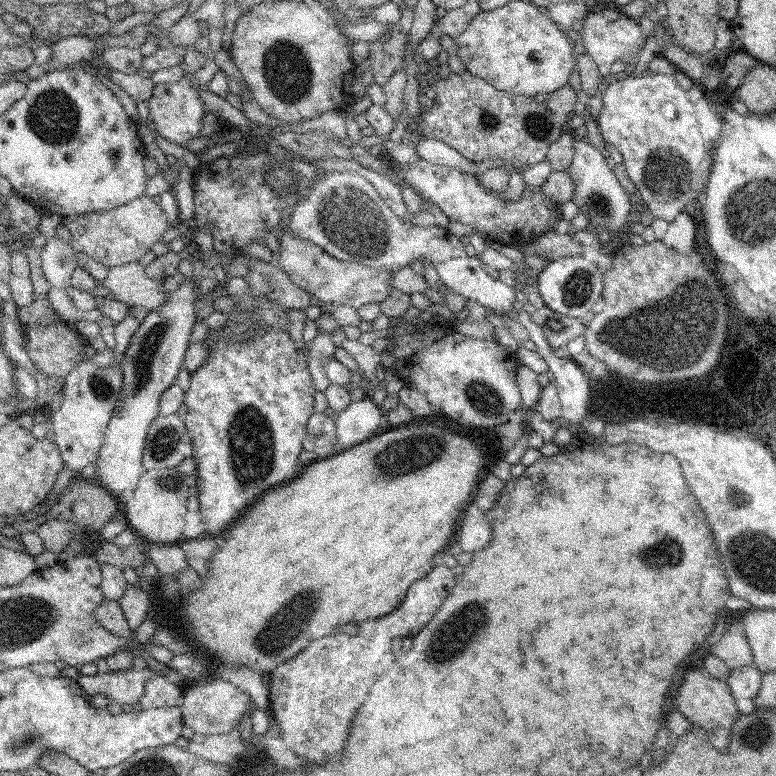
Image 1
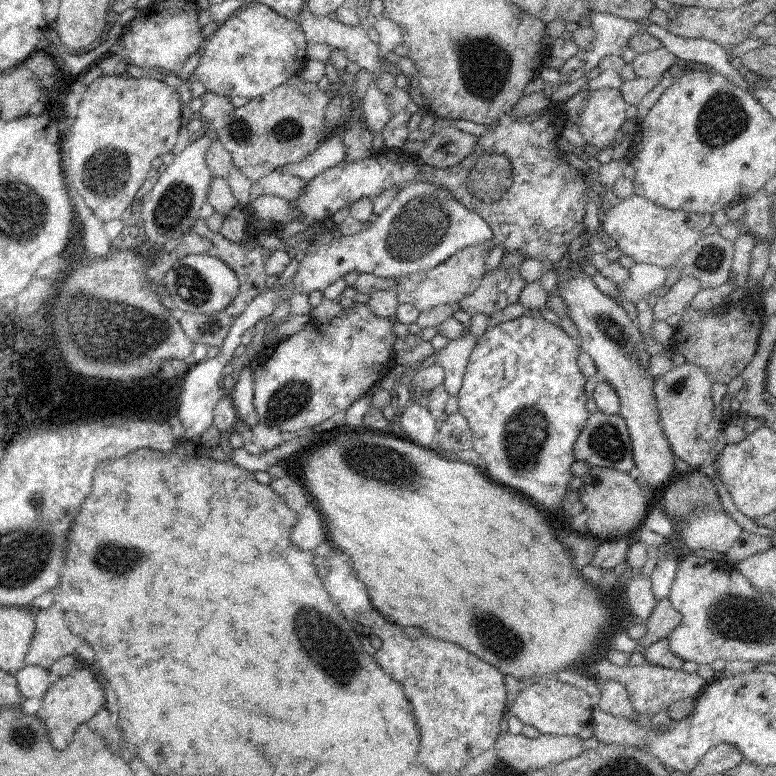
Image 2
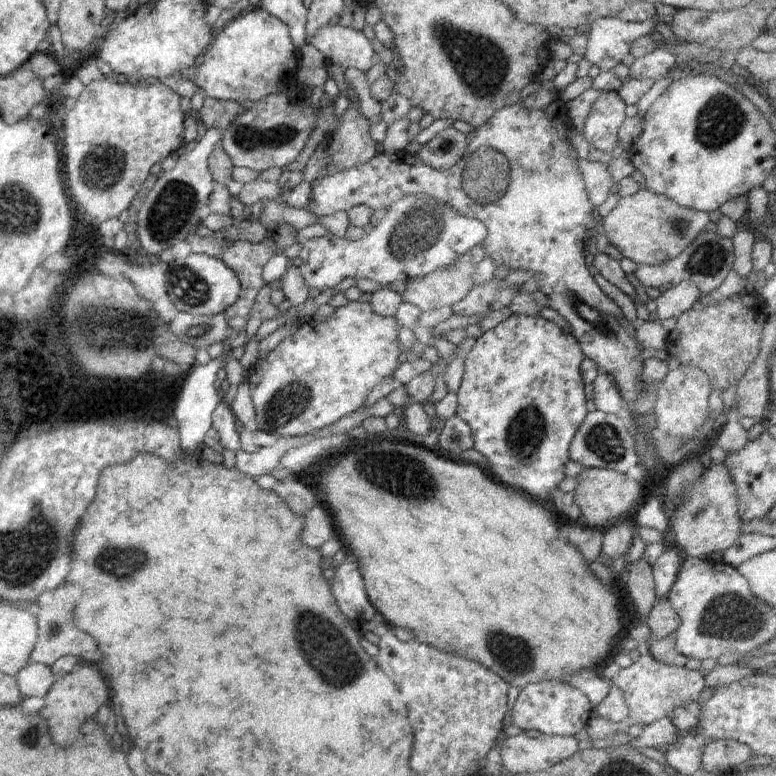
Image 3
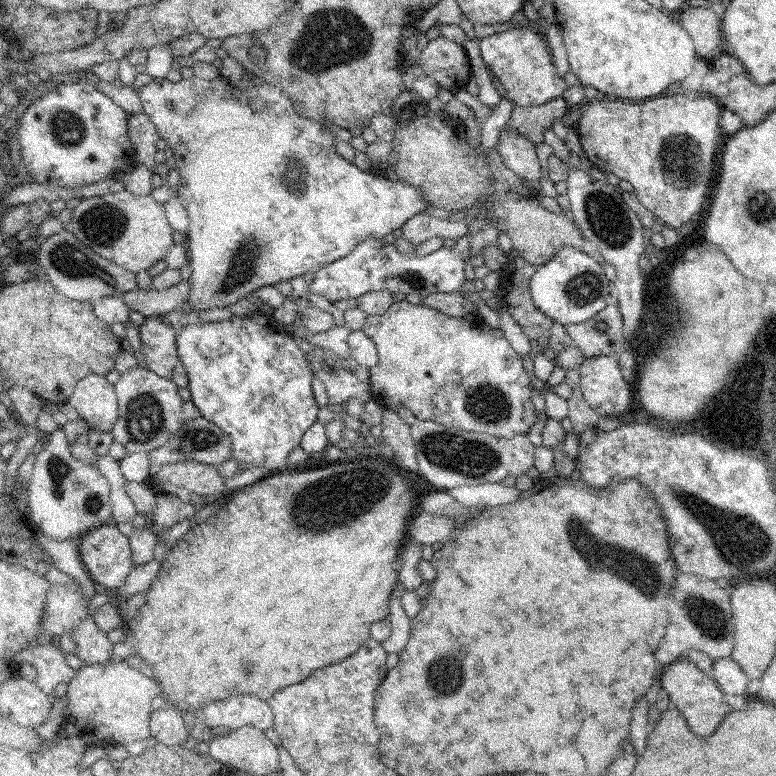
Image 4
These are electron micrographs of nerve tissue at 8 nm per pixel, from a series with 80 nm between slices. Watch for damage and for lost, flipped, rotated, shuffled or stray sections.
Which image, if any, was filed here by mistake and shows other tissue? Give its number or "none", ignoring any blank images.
none

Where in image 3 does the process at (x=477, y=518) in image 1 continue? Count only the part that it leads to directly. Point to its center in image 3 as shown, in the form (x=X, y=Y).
(x=315, y=531)

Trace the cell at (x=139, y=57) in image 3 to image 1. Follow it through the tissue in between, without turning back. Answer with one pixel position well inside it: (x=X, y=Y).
(x=609, y=35)

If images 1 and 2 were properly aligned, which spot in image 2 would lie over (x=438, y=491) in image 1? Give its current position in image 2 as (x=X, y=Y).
(x=337, y=491)

